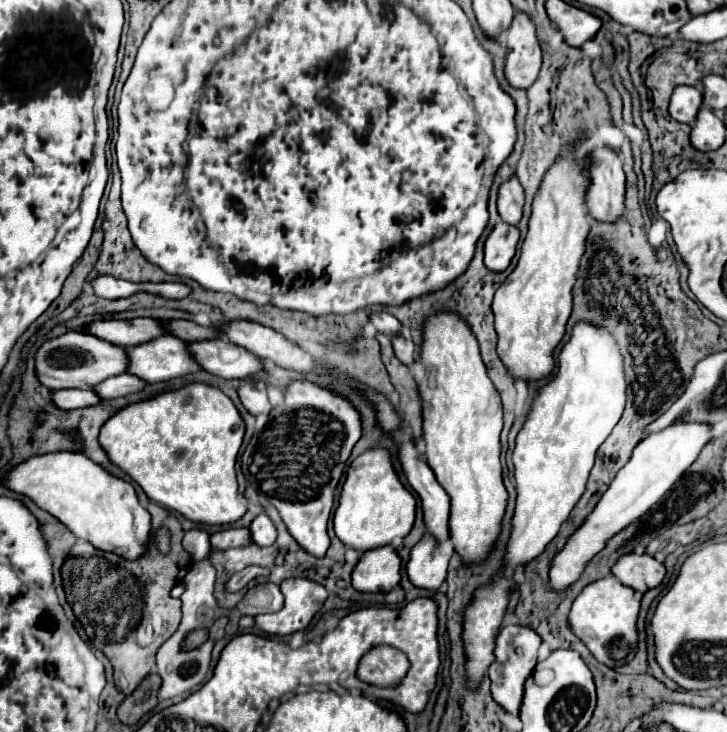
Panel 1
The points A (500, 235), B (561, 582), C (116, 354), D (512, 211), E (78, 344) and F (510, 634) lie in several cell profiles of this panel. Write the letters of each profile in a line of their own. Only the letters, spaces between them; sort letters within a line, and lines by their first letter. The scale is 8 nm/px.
A
B
C E
D
F

